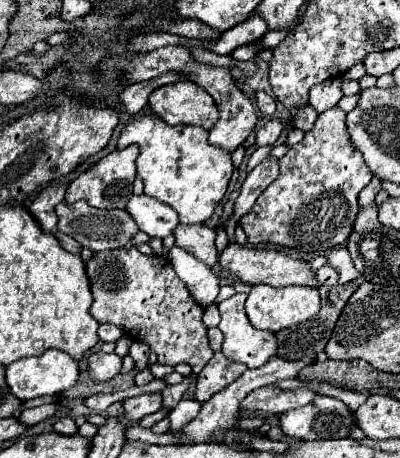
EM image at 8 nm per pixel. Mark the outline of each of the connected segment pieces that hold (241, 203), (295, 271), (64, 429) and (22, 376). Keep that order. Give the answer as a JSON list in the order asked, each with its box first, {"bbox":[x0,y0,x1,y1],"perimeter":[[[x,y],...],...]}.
[{"bbox":[226,156,278,242],"perimeter":[[[268,156],[266,160],[262,160],[262,162],[248,174],[248,178],[246,178],[244,184],[242,184],[240,196],[238,196],[236,202],[234,202],[234,214],[232,214],[232,218],[230,218],[228,224],[226,224],[226,232],[228,232],[228,236],[230,236],[230,242],[234,242],[234,240],[232,240],[232,238],[234,238],[234,228],[236,228],[238,220],[240,220],[240,216],[244,216],[244,214],[254,206],[258,194],[262,194],[262,190],[264,190],[276,176],[278,176],[278,160],[276,160],[276,158],[270,158],[270,156]]]},{"bbox":[218,244,318,286],"perimeter":[[[226,244],[226,248],[218,254],[218,266],[222,270],[228,270],[230,274],[238,276],[246,284],[268,284],[268,286],[288,286],[288,284],[300,284],[300,286],[318,286],[314,280],[314,272],[308,268],[306,262],[294,260],[280,250],[256,250],[256,248],[244,248],[238,244]]]},{"bbox":[54,416,78,435],"perimeter":[[[69,416],[58,419],[58,422],[54,423],[54,430],[65,435],[74,435],[78,432],[74,420]]]},{"bbox":[6,350,80,400],"perimeter":[[[46,350],[42,356],[20,358],[20,360],[12,362],[6,368],[6,382],[12,390],[12,394],[16,394],[20,400],[32,400],[38,396],[60,394],[60,392],[72,388],[78,382],[78,374],[80,374],[78,362],[70,354],[64,354],[62,350]]]}]

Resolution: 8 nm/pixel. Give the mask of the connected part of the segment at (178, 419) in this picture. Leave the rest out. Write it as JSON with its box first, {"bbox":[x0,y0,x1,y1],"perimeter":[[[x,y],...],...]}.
{"bbox":[168,400,202,432],"perimeter":[[[182,400],[176,408],[172,408],[172,412],[168,414],[170,418],[170,428],[176,432],[176,430],[182,430],[188,422],[192,422],[192,418],[196,418],[196,414],[200,412],[202,404],[196,402],[196,400]]]}

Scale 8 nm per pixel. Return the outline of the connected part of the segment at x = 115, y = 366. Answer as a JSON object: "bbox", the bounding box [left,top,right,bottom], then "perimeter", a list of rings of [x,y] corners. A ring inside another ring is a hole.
{"bbox":[88,352,122,382],"perimeter":[[[92,352],[88,356],[88,376],[94,382],[108,382],[118,376],[122,370],[122,358],[118,354],[104,354]]]}

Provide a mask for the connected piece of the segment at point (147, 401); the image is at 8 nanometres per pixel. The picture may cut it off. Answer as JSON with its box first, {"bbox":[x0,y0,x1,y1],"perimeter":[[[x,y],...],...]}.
{"bbox":[124,394,162,422],"perimeter":[[[142,394],[136,398],[128,398],[124,400],[124,418],[126,420],[134,420],[138,422],[140,418],[158,412],[162,408],[162,396],[156,394]]]}

